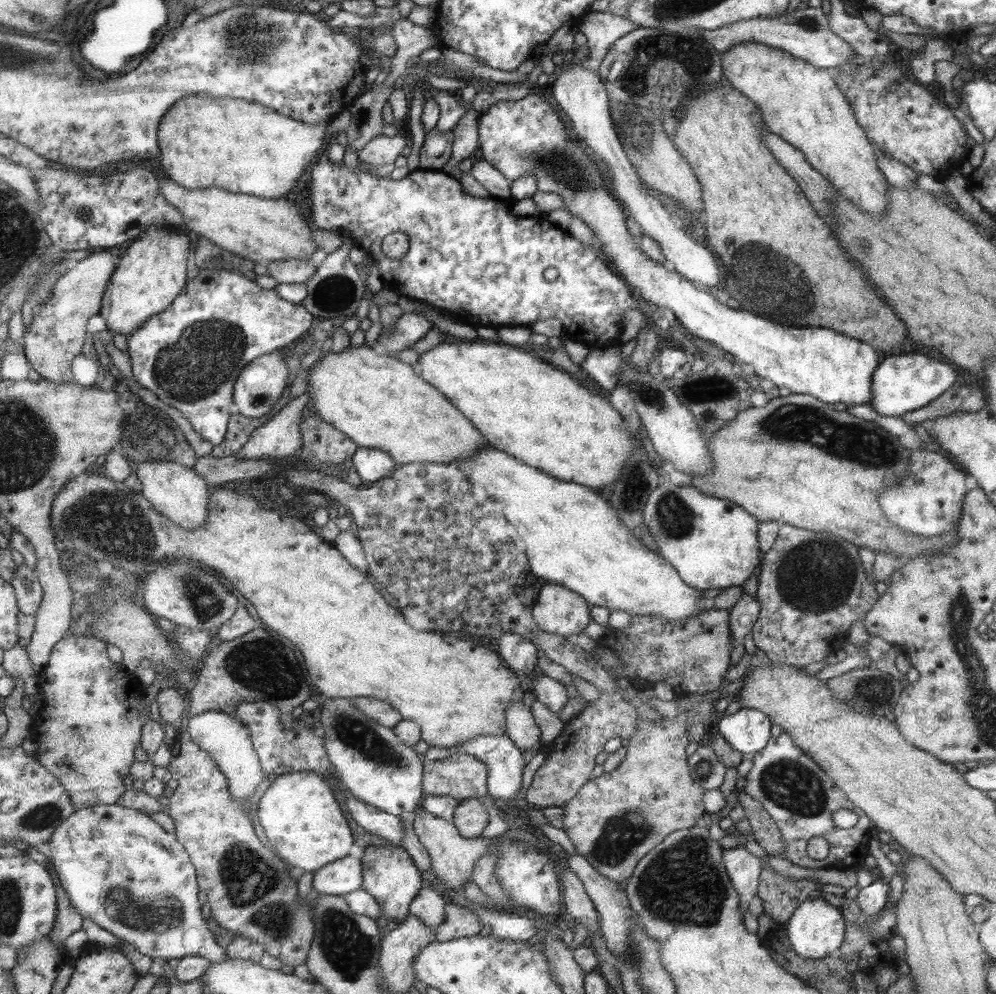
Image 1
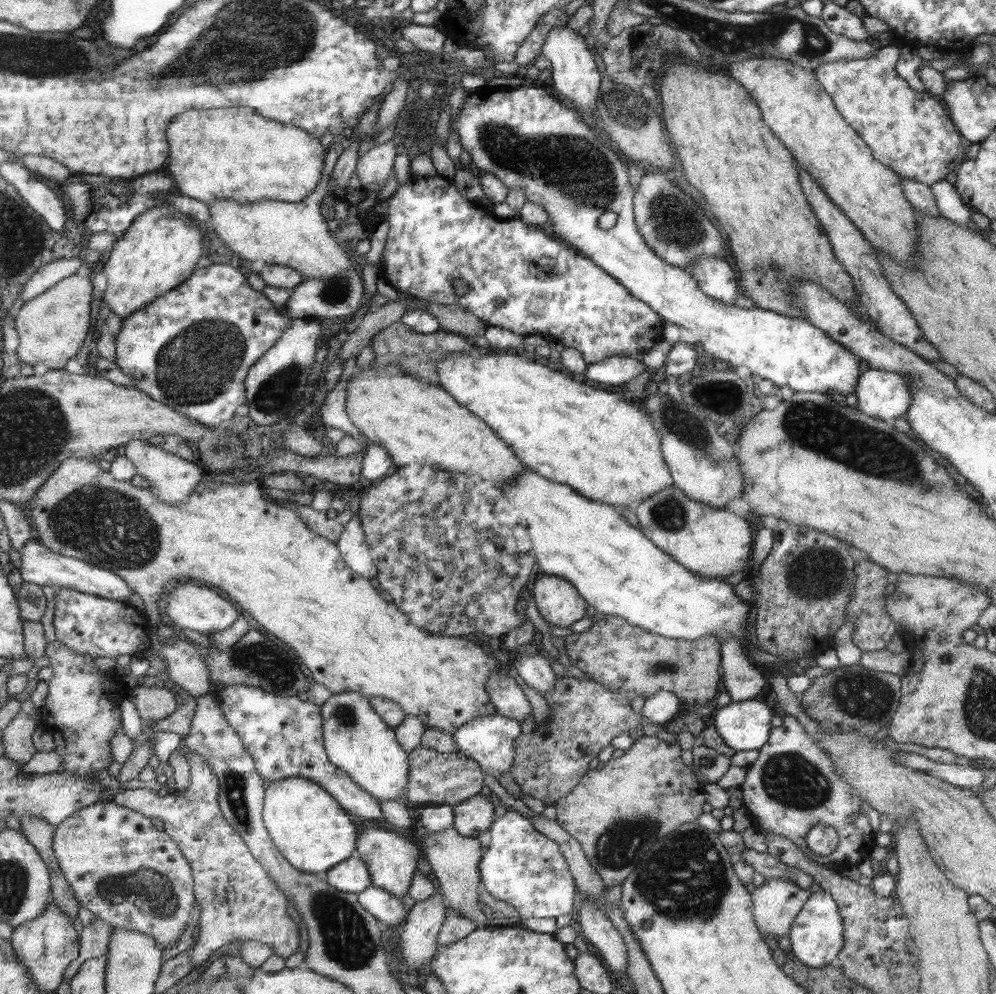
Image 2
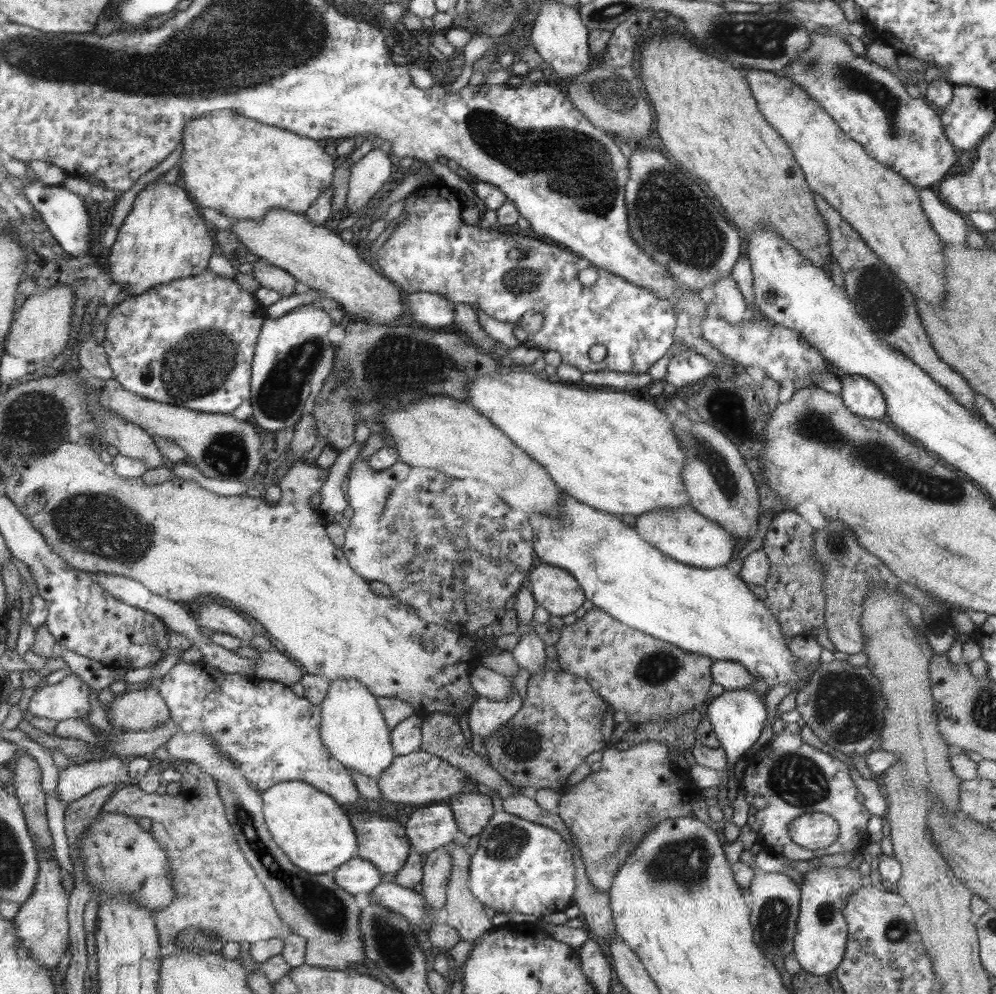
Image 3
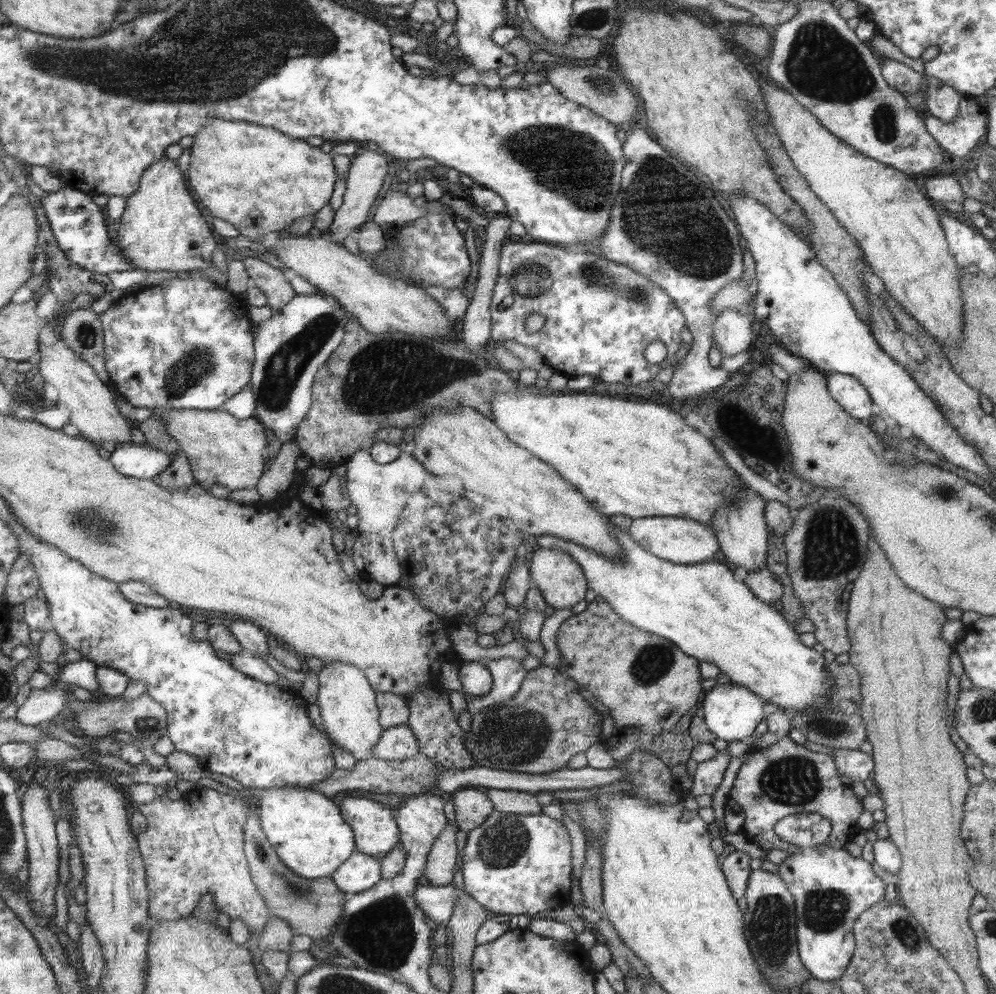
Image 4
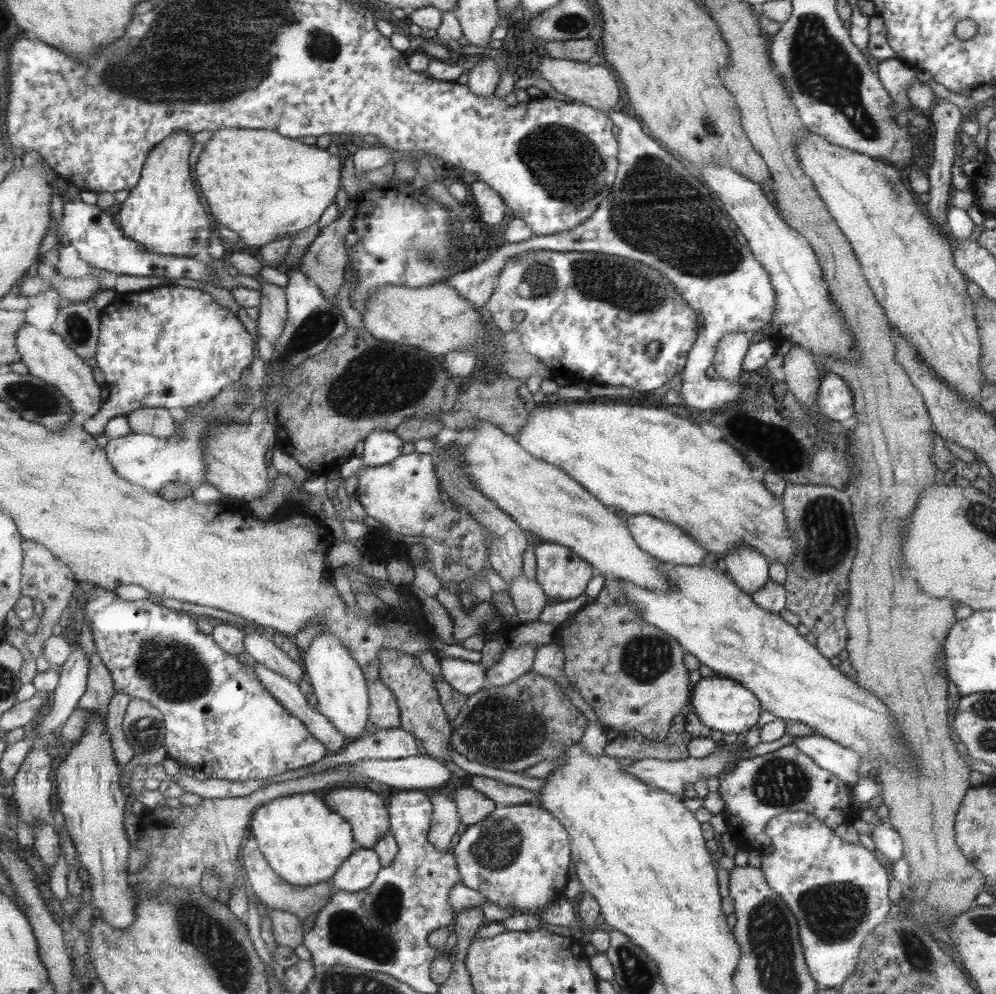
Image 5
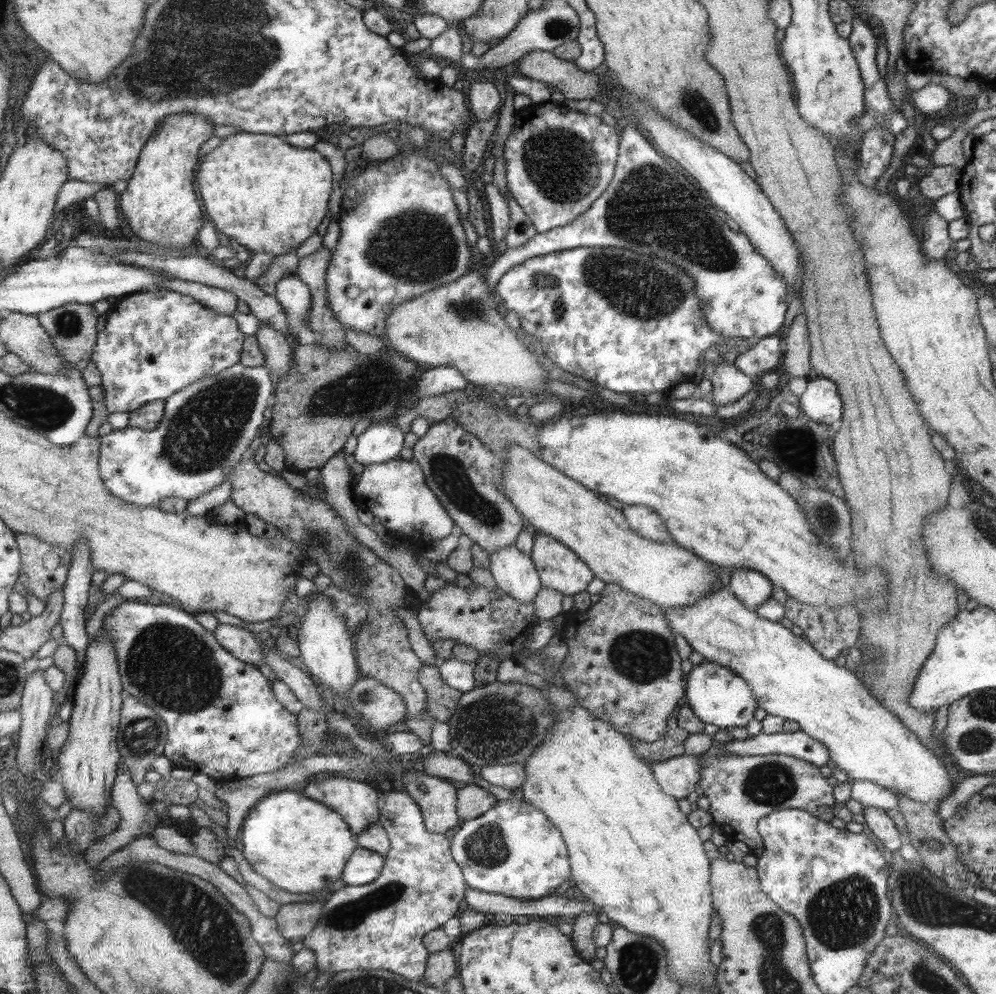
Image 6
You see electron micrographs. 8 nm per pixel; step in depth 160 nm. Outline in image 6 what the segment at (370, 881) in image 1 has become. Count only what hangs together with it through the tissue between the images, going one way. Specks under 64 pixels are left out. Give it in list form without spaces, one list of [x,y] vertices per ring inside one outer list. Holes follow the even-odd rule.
[[[324,777],[307,781],[303,794],[336,811],[357,834],[377,820],[377,792],[369,784],[346,777]]]

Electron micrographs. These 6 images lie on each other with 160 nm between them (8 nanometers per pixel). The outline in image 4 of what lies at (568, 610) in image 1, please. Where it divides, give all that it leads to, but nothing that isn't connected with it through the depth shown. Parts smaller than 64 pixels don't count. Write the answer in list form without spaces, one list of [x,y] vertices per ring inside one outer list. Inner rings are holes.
[[[538,549],[533,552],[529,570],[530,581],[535,583],[546,604],[554,609],[569,608],[577,604],[583,599],[585,590],[589,587],[584,572],[579,568],[579,564],[573,562],[571,556],[567,552],[563,552],[563,550]]]

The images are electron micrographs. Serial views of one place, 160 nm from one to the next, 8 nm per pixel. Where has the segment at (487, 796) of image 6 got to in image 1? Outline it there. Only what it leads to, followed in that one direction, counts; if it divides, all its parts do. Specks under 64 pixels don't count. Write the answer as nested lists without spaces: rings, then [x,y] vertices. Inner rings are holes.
[[[476,798],[463,799],[454,808],[452,822],[463,838],[479,837],[487,824],[487,808]]]

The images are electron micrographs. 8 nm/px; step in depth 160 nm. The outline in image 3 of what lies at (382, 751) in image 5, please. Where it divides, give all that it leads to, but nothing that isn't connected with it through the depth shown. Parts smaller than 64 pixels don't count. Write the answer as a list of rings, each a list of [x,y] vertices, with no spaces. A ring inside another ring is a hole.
[[[412,714],[390,730],[389,742],[394,756],[403,756],[420,750],[421,715]]]

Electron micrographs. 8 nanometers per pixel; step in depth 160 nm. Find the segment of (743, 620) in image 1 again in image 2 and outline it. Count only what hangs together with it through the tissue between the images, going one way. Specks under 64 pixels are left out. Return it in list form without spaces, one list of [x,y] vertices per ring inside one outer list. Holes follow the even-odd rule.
[[[735,637],[722,638],[719,645],[721,651],[721,673],[723,681],[723,690],[730,696],[733,702],[753,699],[760,696],[765,688],[765,677],[753,662],[748,659],[748,654],[743,652],[742,647],[736,641]]]

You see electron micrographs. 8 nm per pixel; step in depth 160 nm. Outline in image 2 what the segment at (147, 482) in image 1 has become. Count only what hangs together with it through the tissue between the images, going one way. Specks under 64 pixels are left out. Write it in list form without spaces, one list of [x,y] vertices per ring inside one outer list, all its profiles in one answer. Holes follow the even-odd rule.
[[[144,440],[127,441],[123,452],[124,457],[134,463],[137,474],[149,481],[148,490],[167,504],[179,504],[183,498],[187,498],[189,492],[193,492],[199,481],[207,478],[206,471],[196,461],[186,461]]]

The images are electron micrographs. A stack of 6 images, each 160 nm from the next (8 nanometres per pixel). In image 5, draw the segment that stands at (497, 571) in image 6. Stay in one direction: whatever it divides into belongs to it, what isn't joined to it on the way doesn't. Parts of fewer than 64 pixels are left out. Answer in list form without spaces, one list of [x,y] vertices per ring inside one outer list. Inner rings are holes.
[[[519,573],[507,584],[508,595],[516,610],[518,624],[537,622],[539,611],[546,601],[546,594],[536,579],[528,579]]]

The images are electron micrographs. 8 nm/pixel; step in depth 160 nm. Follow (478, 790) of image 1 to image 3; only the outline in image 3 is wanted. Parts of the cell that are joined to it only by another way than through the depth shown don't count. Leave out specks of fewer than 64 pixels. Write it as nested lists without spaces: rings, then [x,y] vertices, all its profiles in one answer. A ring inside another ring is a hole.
[[[417,750],[409,754],[393,757],[389,768],[376,778],[377,790],[380,798],[397,804],[429,805],[429,802],[439,803],[441,800],[451,798],[465,784],[465,773],[449,766],[438,756]]]

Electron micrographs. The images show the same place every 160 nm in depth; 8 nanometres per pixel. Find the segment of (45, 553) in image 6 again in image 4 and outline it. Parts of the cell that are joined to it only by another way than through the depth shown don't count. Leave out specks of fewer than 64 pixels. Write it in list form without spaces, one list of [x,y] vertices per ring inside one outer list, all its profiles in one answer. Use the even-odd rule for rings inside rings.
[[[27,556],[20,557],[11,571],[5,602],[10,606],[24,604],[39,590],[42,590],[42,582],[33,562]]]

